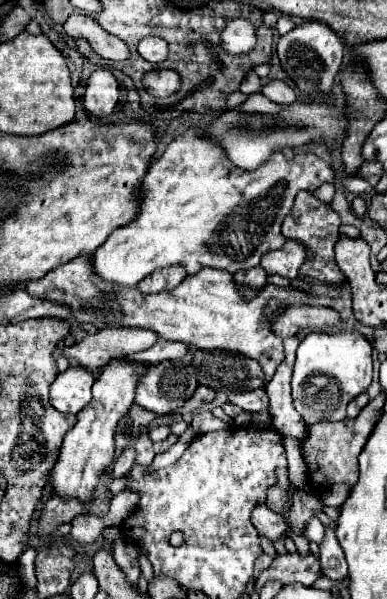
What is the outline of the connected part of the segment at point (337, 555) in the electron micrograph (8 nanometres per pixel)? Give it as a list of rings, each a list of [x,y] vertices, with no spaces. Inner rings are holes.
[[[327,529],[325,531],[325,539],[321,543],[321,569],[323,569],[323,575],[329,577],[329,579],[343,579],[347,575],[347,559],[345,559],[345,553],[341,549],[341,545],[337,543],[337,537],[335,537],[335,531]]]

